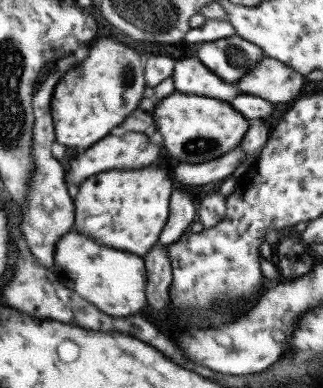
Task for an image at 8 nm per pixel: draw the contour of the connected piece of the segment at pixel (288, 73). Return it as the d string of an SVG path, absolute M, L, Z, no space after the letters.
M262 58L254 70L239 80L237 88L273 103L290 103L300 96L306 75L276 58Z

